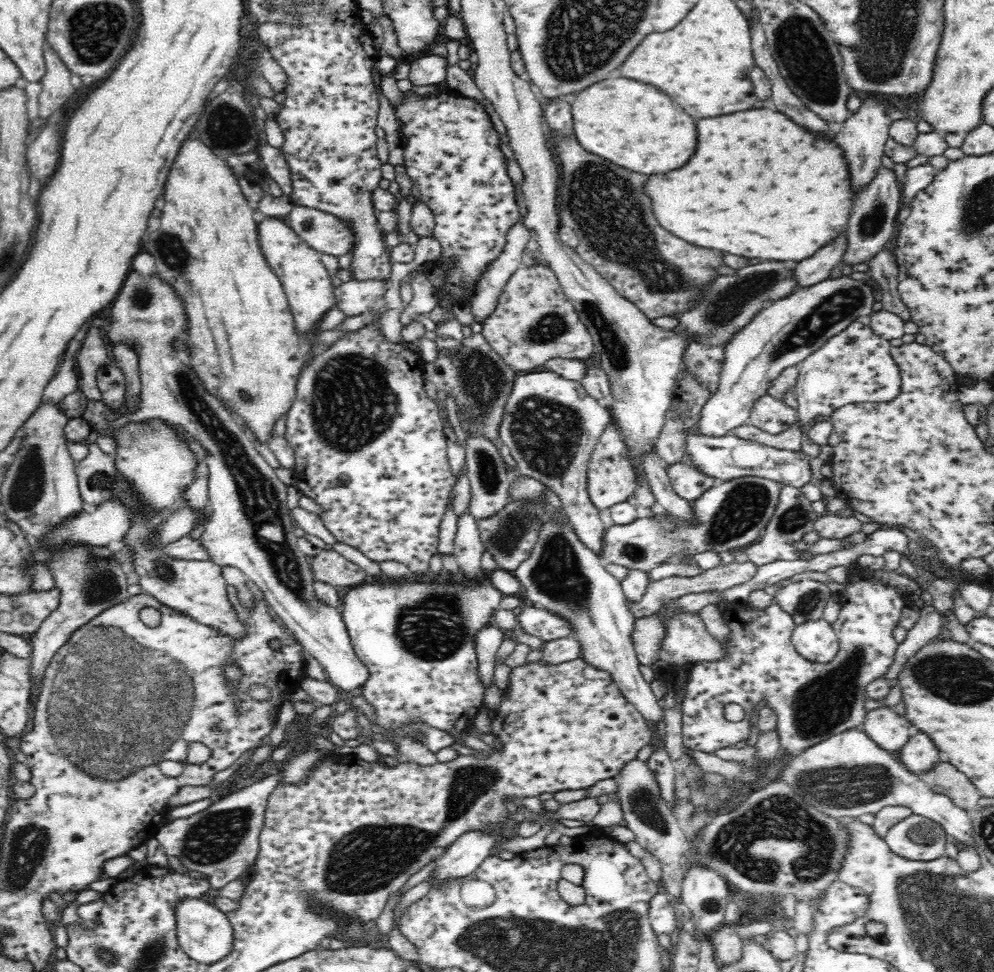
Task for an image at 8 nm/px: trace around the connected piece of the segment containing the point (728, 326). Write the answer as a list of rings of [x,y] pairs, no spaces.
[[[760,262],[740,270],[736,276],[720,276],[720,280],[717,279],[705,292],[700,305],[676,316],[680,324],[677,327],[679,330],[684,329],[700,337],[696,343],[688,344],[688,349],[684,352],[683,370],[694,371],[698,379],[710,385],[714,393],[723,360],[724,344],[767,304],[794,292],[796,281],[792,276],[792,269],[782,268],[782,264],[778,262]]]

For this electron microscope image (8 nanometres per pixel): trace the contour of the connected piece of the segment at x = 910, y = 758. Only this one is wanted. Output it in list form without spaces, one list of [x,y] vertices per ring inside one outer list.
[[[918,730],[918,734],[909,736],[908,740],[899,749],[900,758],[911,772],[919,775],[932,770],[932,766],[939,762],[939,749],[930,735],[924,731]]]

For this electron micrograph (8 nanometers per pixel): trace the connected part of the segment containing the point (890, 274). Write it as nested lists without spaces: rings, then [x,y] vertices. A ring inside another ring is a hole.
[[[885,248],[868,261],[868,268],[872,279],[880,286],[880,302],[884,311],[896,314],[904,322],[910,318],[910,311],[906,304],[900,300],[898,285],[898,268],[891,252]]]

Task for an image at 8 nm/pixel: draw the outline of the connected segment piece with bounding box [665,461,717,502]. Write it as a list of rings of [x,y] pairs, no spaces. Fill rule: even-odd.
[[[675,462],[666,468],[672,487],[678,495],[686,500],[695,501],[716,483],[716,478],[700,471],[696,463]]]

